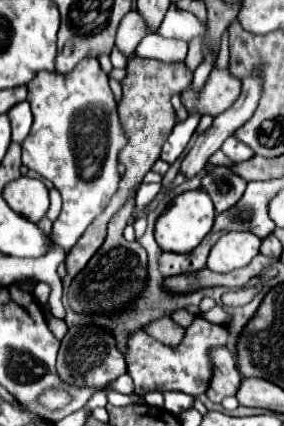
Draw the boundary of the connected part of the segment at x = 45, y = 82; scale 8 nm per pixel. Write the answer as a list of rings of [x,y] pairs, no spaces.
[[[86,57],[82,59],[74,71],[62,75],[62,73],[48,73],[42,71],[36,75],[36,79],[28,85],[28,103],[32,107],[34,125],[30,129],[30,135],[22,141],[22,163],[40,173],[44,179],[50,179],[54,187],[62,195],[62,213],[54,221],[50,239],[54,245],[62,247],[66,253],[76,245],[76,241],[82,237],[86,227],[106,209],[106,203],[116,195],[120,185],[118,175],[118,151],[126,145],[126,137],[120,129],[118,113],[116,113],[116,101],[108,85],[108,75],[102,71],[98,59]]]

